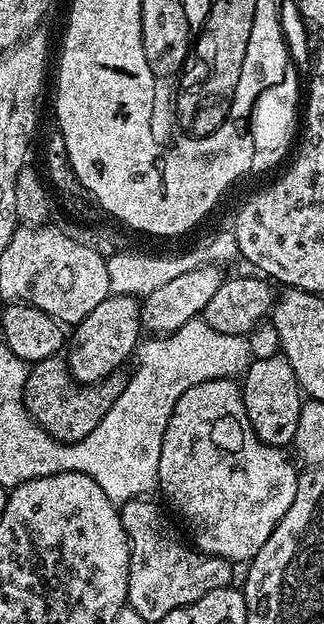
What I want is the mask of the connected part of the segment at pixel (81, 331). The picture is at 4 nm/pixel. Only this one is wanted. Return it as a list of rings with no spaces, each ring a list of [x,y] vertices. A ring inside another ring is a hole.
[[[123,293],[108,296],[89,315],[84,315],[84,319],[73,326],[71,333],[74,334],[71,337],[69,334],[68,348],[64,353],[70,374],[79,385],[94,385],[103,381],[104,378],[119,372],[123,368],[122,364],[130,356],[131,360],[139,348],[138,336],[143,336],[144,333],[141,300]]]

